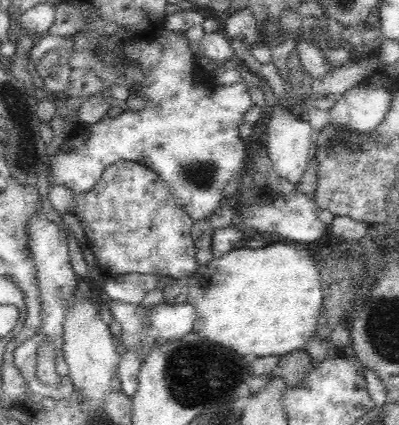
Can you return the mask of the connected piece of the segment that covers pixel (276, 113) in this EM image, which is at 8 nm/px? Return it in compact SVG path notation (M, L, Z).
M276 104L270 113L268 126L265 130L268 134L266 148L270 157L270 164L276 175L290 183L298 183L312 158L315 134L310 124L304 119L301 112L291 107Z

